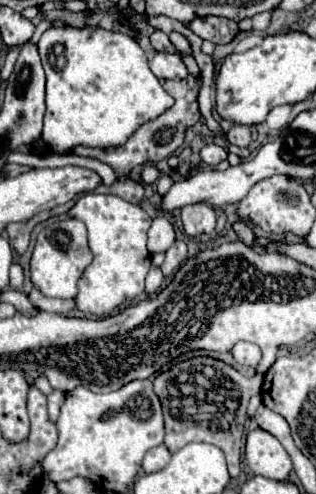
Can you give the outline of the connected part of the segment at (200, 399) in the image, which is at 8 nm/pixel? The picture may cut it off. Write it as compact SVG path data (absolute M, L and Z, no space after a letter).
M201 356L183 360L153 380L155 392L163 404L165 416L165 446L177 452L189 442L209 442L223 450L229 474L235 478L241 472L241 438L251 400L251 378L241 376L225 362Z

